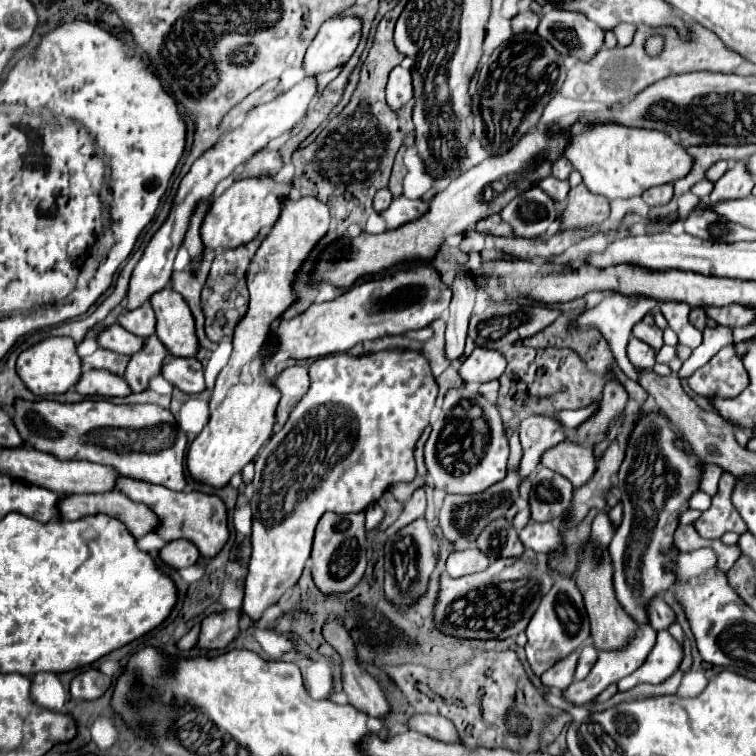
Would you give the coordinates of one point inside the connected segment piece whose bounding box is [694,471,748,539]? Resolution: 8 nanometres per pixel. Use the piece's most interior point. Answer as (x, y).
(721, 517)

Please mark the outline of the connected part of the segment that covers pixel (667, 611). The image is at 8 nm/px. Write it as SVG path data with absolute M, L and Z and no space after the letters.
M656 597L650 605L648 605L648 619L650 625L660 631L660 629L668 629L672 623L676 623L676 615L672 611L672 607L668 603L664 603L662 597Z

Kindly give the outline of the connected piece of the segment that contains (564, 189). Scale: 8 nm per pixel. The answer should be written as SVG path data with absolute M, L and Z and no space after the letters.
M552 175L550 177L546 177L546 179L542 179L540 183L536 183L538 187L542 187L542 191L544 193L548 193L554 201L558 201L558 203L562 203L564 199L566 199L566 195L568 195L568 191L570 191L570 185L568 185L568 181L558 181L558 179L554 179Z

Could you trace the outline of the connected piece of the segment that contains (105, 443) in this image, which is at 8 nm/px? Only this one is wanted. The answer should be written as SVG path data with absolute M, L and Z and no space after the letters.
M84 399L80 403L58 403L58 401L14 401L14 417L12 423L20 433L22 441L28 447L38 451L52 453L58 459L86 459L100 465L108 465L116 469L124 477L142 479L148 483L158 483L170 487L174 491L182 491L186 487L184 479L184 451L186 451L186 435L180 431L174 415L158 405L114 405L110 401L90 401Z

